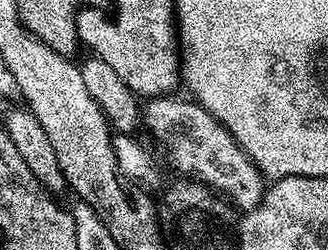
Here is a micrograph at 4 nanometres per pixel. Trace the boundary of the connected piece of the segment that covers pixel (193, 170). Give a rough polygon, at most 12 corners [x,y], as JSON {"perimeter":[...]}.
{"perimeter":[[149,98],[173,165],[243,212],[266,190],[226,127],[193,100]]}

